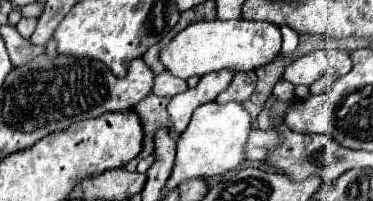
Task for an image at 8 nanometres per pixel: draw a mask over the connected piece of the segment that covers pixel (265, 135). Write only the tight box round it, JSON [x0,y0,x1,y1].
[244,129,280,161]

